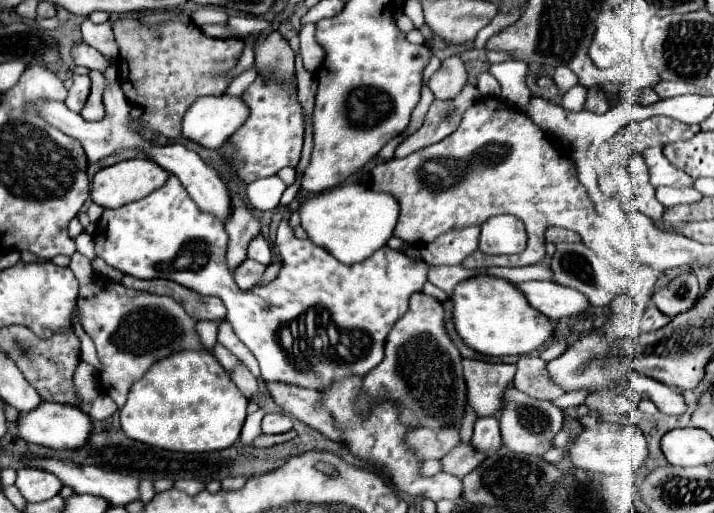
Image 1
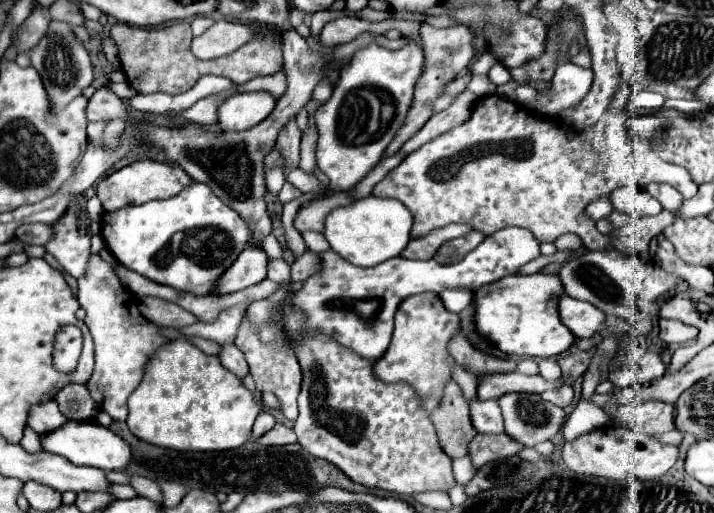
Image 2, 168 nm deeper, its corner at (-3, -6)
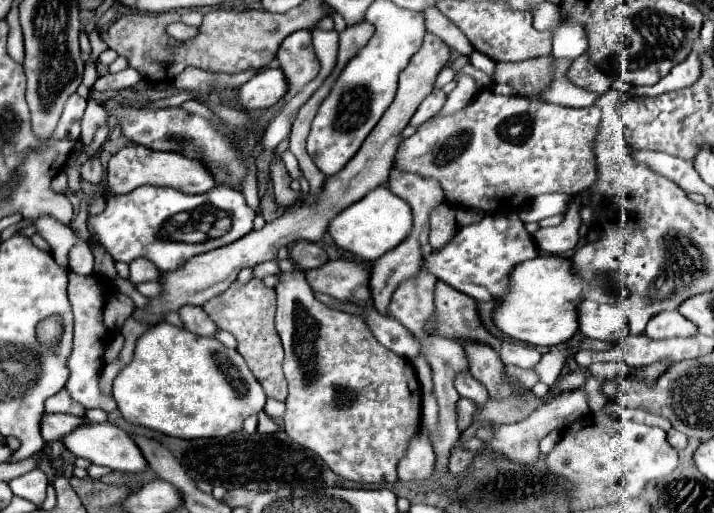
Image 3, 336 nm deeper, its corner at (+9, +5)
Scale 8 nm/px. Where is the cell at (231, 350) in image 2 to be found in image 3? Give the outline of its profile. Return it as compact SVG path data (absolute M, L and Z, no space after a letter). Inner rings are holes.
M182 306L178 310L186 330L194 332L196 336L206 336L214 338L218 332L218 326L208 318L208 314L202 310L202 306Z

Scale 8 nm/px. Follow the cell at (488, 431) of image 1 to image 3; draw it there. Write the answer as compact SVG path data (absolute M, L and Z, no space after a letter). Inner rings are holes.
M458 374L456 376L456 390L460 396L466 396L466 398L472 398L476 406L482 406L486 400L488 400L488 392L486 388L472 376L468 374Z

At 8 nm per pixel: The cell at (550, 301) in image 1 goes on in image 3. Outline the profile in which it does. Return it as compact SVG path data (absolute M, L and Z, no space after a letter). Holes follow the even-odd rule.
M590 300L578 304L578 324L584 336L608 342L620 342L630 332L628 318L620 306L596 304Z

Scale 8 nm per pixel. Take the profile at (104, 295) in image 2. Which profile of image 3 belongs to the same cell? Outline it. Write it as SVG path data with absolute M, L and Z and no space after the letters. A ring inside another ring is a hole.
M76 272L68 274L68 298L74 310L74 350L68 358L68 370L70 378L66 382L66 388L70 390L72 400L80 402L84 408L102 408L106 412L116 410L116 402L110 394L104 394L100 390L100 374L106 366L106 350L108 350L108 338L110 330L104 324L104 308L110 294L110 282L106 278L100 278L96 274L80 276Z

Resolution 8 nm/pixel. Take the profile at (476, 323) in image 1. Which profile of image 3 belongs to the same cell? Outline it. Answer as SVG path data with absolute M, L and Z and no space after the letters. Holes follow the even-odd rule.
M536 256L516 264L508 276L508 292L492 310L494 326L530 346L556 346L578 332L576 306L582 300L582 282L570 272L570 260L562 256Z

